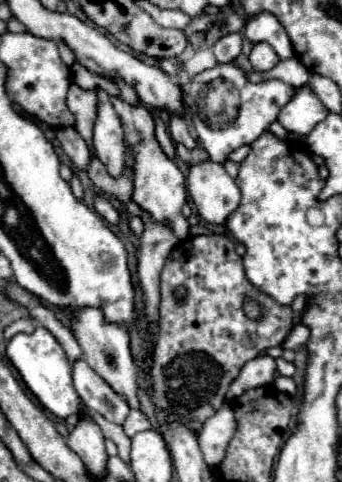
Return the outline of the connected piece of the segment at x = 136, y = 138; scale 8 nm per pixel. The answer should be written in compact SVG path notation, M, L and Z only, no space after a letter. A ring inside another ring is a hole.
M109 95L113 109L117 111L123 129L125 129L125 141L133 153L133 195L131 199L153 217L153 221L167 225L173 229L173 233L179 239L187 239L189 237L189 223L181 213L181 207L187 201L187 189L185 189L185 177L179 171L179 167L165 155L165 151L161 149L157 137L155 137L155 119L153 113L147 105L143 105L141 101L137 105L129 105L127 101L123 101L119 95Z

